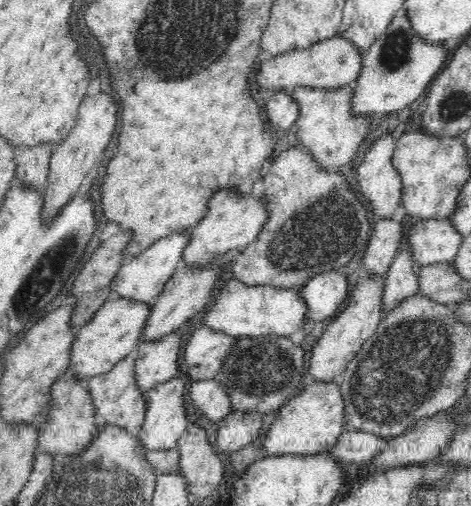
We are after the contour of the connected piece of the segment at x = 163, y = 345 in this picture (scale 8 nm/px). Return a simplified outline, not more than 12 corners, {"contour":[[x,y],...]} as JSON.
{"contour":[[174,330],[137,346],[139,390],[149,391],[183,372],[184,343]]}

